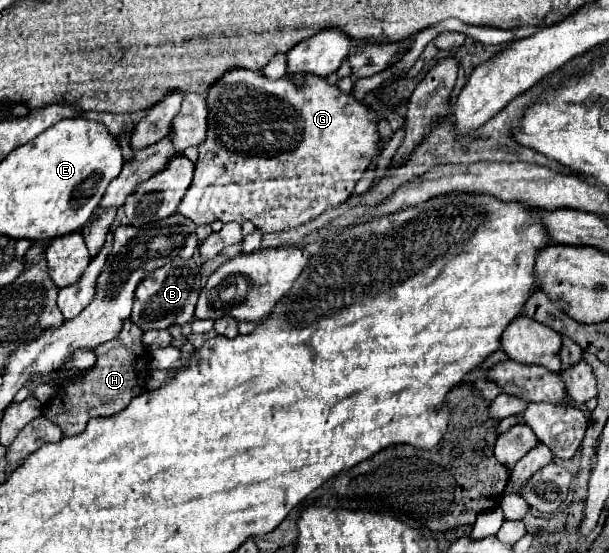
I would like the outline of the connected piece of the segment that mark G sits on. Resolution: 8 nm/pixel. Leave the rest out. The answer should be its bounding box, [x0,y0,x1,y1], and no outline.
[178,67,378,233]

